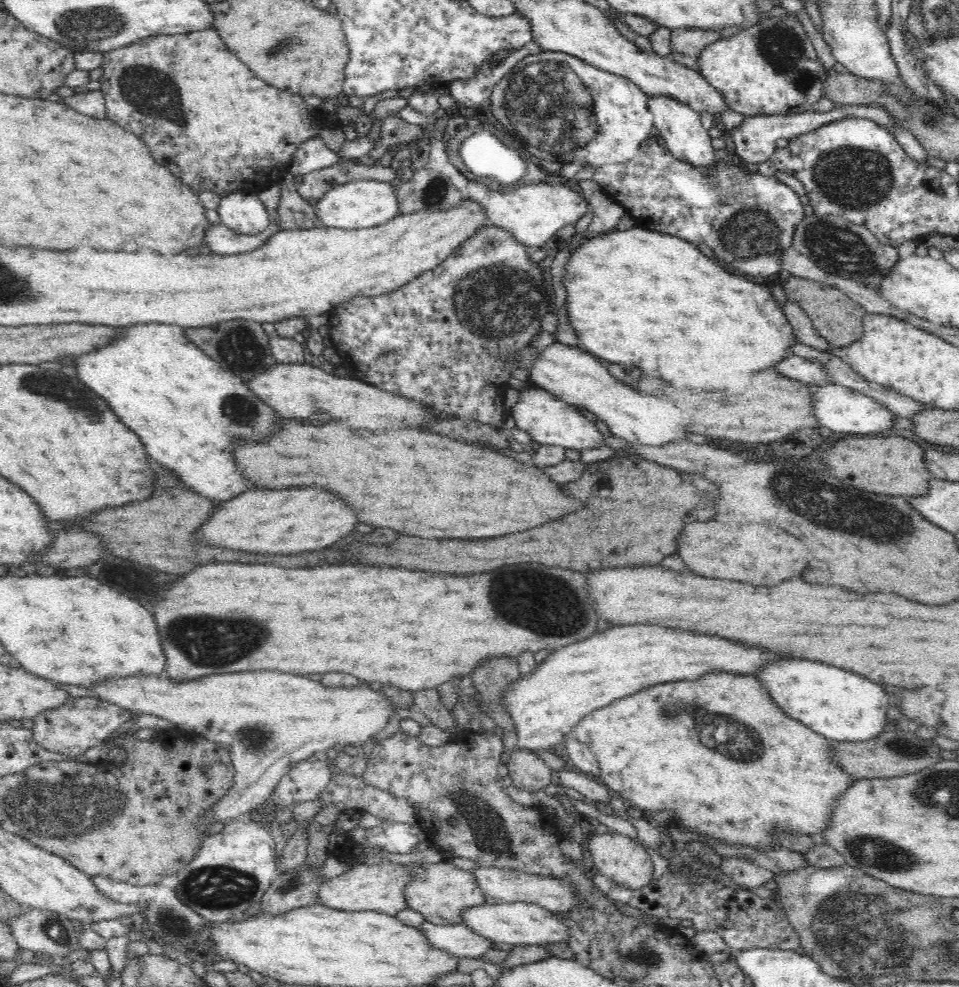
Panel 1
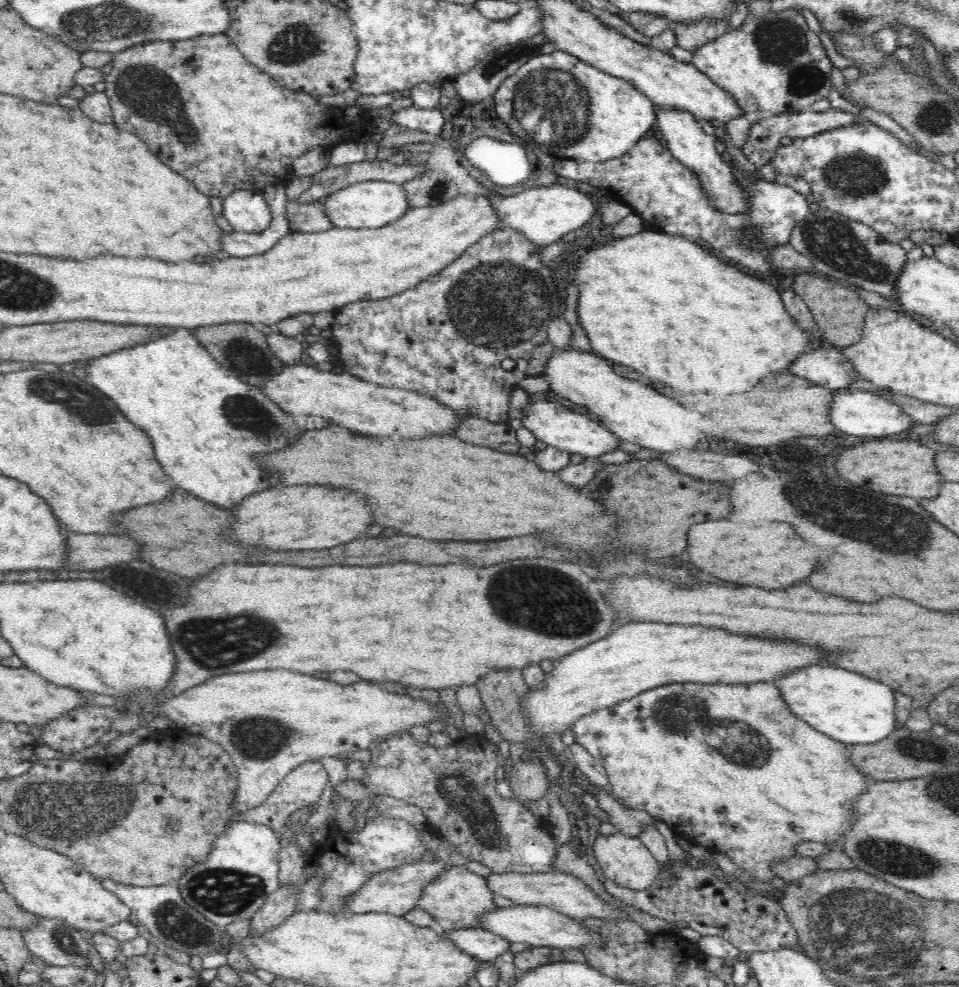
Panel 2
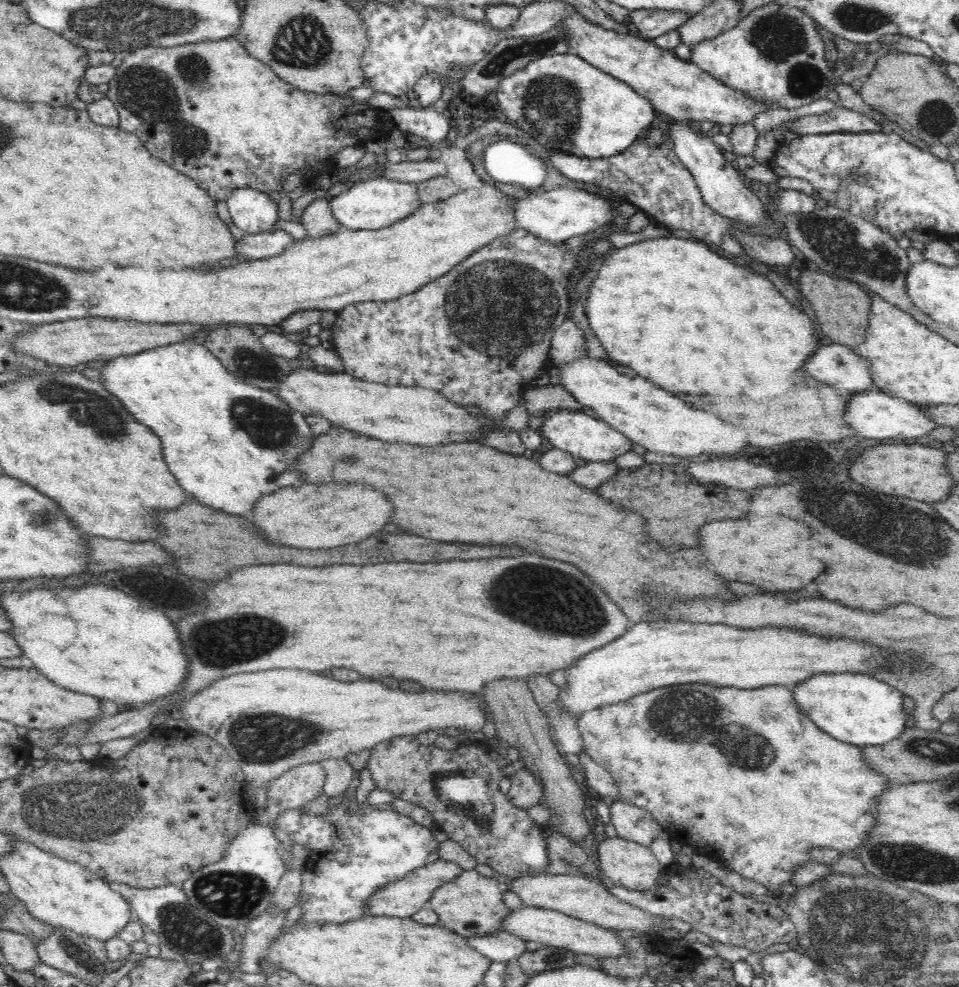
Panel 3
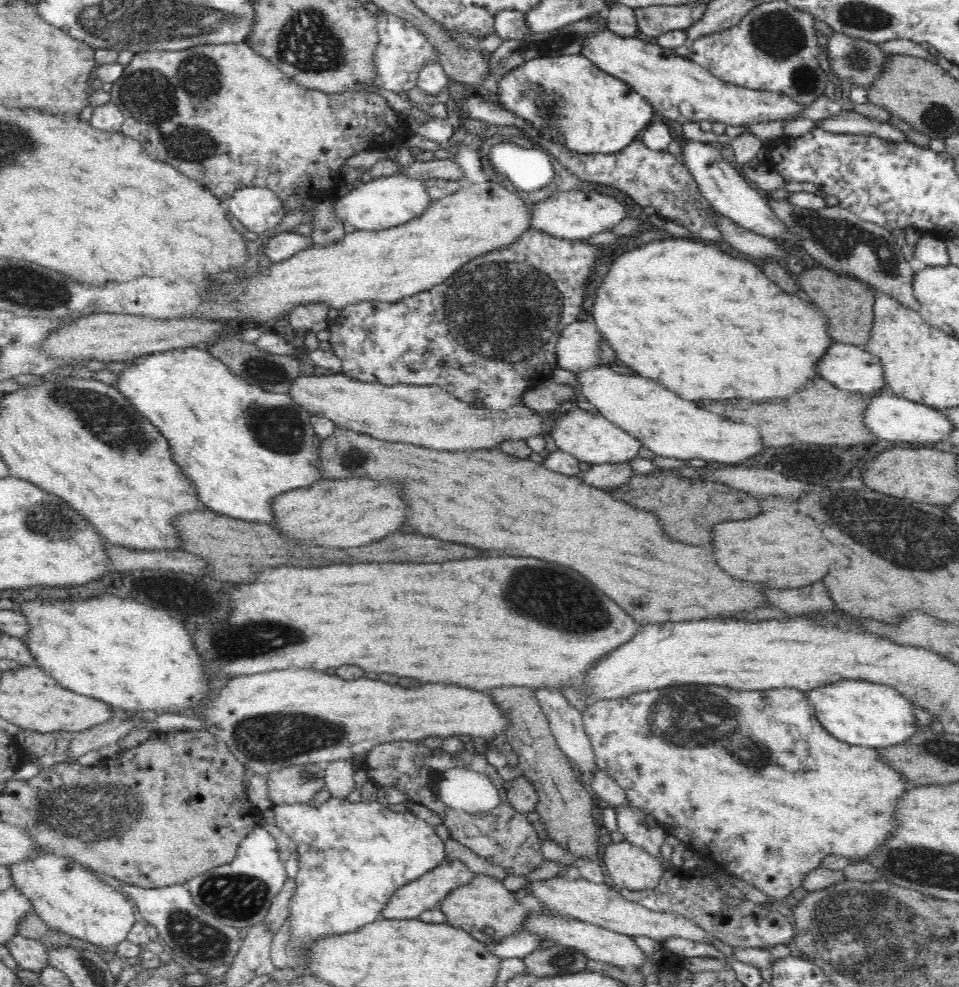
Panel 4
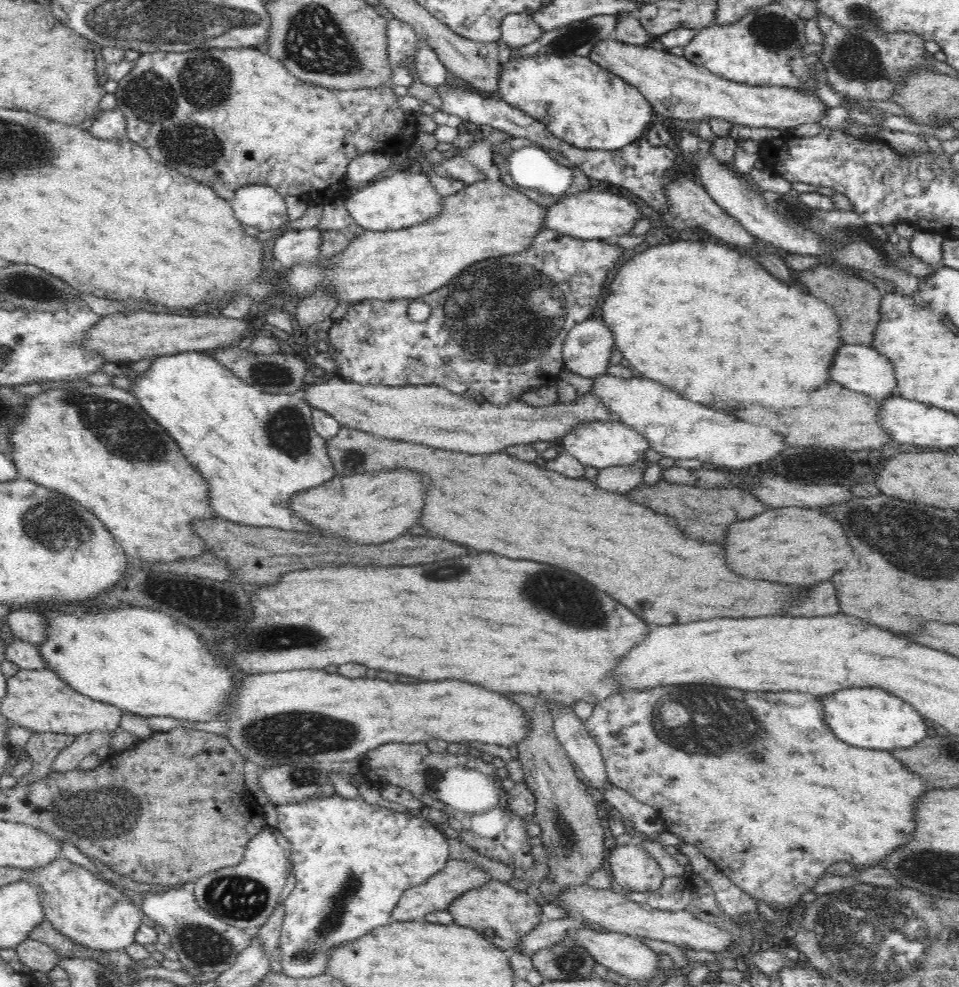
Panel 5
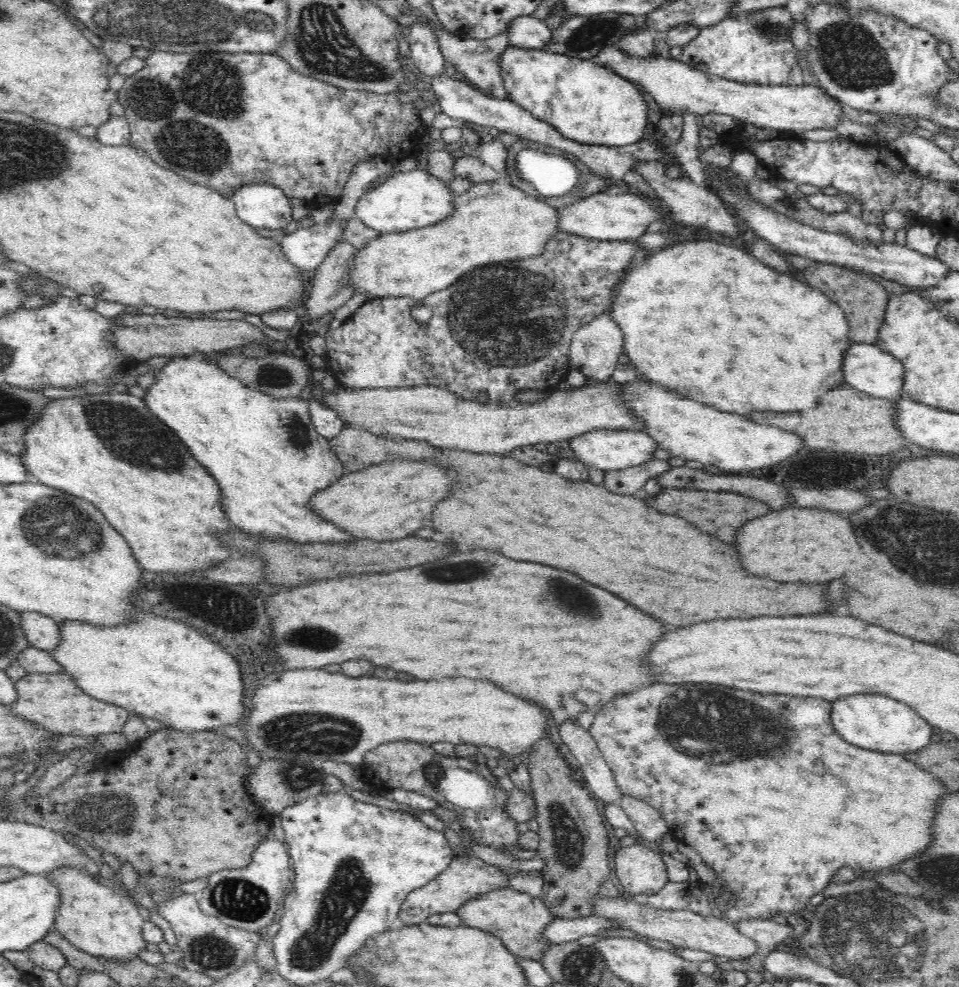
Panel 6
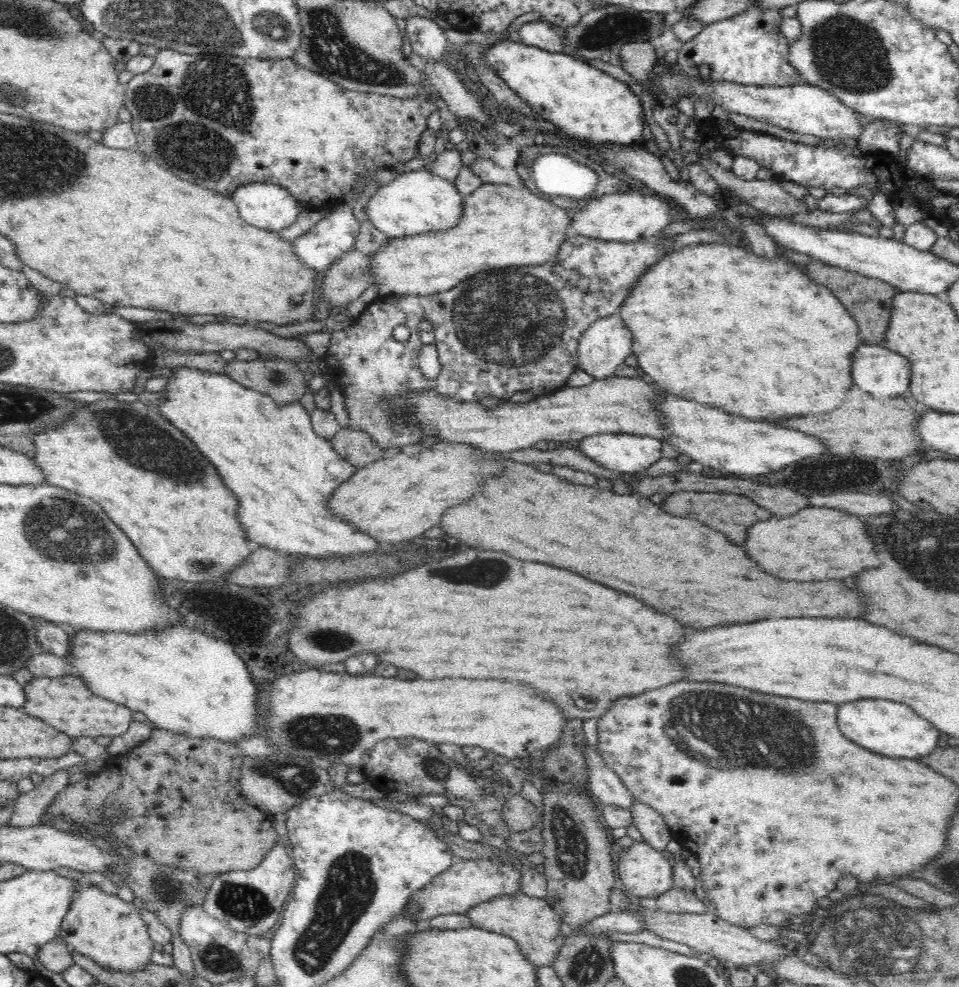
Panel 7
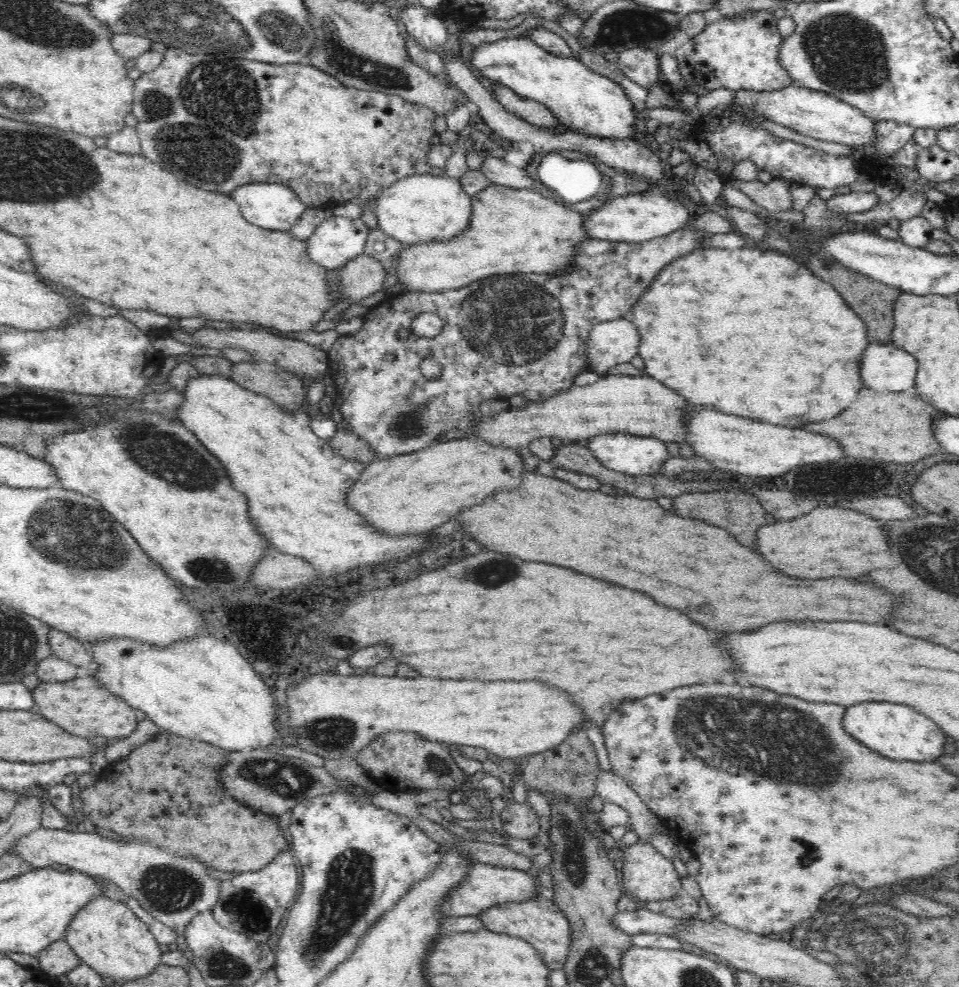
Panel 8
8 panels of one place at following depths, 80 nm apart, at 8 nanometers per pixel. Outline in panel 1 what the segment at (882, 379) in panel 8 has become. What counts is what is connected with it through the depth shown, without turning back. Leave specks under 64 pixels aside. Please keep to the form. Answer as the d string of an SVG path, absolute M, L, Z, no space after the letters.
M790 354L784 356L784 360L774 364L772 370L782 374L782 376L786 376L786 378L800 381L807 385L824 386L824 384L831 383L820 363L816 364L800 356Z

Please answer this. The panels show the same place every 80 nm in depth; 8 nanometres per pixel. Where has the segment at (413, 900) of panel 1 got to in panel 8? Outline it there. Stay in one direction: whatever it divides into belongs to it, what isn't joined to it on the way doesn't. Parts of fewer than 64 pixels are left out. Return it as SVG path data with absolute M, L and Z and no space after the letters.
M535 897L524 902L504 902L482 910L476 917L480 919L484 929L498 934L509 934L530 943L550 970L562 969L564 966L570 951L570 921L552 900Z

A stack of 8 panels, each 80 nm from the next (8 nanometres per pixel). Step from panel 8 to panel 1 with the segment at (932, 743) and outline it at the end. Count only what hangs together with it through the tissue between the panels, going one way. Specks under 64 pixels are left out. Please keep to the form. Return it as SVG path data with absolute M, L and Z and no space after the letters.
M782 658L766 664L756 678L778 709L829 741L869 740L887 728L888 694L882 686L858 674L828 666L824 662Z

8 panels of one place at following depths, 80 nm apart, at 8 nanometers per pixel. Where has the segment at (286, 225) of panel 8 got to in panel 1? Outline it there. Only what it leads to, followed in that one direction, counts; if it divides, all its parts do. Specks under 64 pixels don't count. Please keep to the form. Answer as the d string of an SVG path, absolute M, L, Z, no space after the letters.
M236 192L224 195L217 206L219 220L230 230L257 235L270 226L270 216L258 195Z

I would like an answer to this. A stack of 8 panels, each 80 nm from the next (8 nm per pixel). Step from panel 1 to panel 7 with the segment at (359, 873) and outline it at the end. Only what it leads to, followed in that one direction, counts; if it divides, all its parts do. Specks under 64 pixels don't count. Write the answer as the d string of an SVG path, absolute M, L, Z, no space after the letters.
M454 858L454 862L444 872L438 873L426 886L411 894L403 906L404 911L415 916L417 922L423 923L438 915L465 914L482 902L520 892L520 873L511 865L503 865L490 859Z

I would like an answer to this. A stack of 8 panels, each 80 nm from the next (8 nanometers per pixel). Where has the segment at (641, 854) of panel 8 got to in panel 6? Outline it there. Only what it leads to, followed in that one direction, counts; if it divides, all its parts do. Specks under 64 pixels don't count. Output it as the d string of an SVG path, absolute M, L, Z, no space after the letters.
M649 844L620 847L612 856L616 876L626 895L656 893L669 880L664 861Z

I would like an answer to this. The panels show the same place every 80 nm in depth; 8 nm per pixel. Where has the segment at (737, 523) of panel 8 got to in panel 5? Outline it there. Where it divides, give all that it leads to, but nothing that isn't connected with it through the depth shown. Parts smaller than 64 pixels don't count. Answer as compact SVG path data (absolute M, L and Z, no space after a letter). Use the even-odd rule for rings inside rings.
M663 475L654 484L647 485L640 482L636 488L624 492L623 495L632 502L636 502L636 504L642 504L642 506L651 508L653 511L674 518L678 524L682 524L682 520L686 520L686 536L704 538L704 542L720 542L720 544L724 542L728 524L734 522L734 514L736 514L736 522L740 522L740 520L748 520L750 514L754 518L756 514L762 514L766 510L766 506L758 497L751 495L748 490L744 490L740 486L700 488L668 482ZM700 514L706 516L706 522L702 522Z

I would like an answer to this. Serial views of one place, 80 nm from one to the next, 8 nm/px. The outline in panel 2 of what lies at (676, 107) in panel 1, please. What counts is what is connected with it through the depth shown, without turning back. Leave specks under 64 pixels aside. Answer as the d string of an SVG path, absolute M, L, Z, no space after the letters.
M656 106L655 108L655 116L658 121L657 126L659 128L659 132L662 136L662 141L664 144L670 149L670 152L672 153L672 156L676 158L676 160L679 160L682 164L686 165L688 168L691 168L697 175L698 179L700 179L700 183L704 185L704 190L706 190L706 193L708 193L709 201L718 209L726 214L738 214L738 212L744 212L746 208L748 208L748 204L750 204L750 201L748 201L748 197L744 195L743 191L735 184L735 172L732 170L732 167L730 167L729 164L725 164L724 160L722 160L722 156L718 151L716 151L716 146L714 145L714 142L716 142L717 138L714 136L714 134L708 134L702 129L702 122L700 120L696 119L692 113L688 111L684 111L682 109L676 109L676 107L660 107Z

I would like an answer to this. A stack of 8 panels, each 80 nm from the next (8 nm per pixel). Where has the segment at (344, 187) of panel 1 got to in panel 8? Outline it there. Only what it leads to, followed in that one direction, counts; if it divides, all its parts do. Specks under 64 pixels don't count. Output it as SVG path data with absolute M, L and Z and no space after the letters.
M412 174L378 194L373 210L378 228L402 245L446 241L462 234L470 225L470 198L458 179L446 175Z

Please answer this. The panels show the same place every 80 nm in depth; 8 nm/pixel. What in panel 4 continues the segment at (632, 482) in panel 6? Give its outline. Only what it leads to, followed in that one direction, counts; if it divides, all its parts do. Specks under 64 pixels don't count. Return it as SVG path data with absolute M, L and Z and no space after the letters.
M627 462L614 464L592 464L586 471L580 471L576 476L584 483L599 489L618 488L630 480L634 474Z

